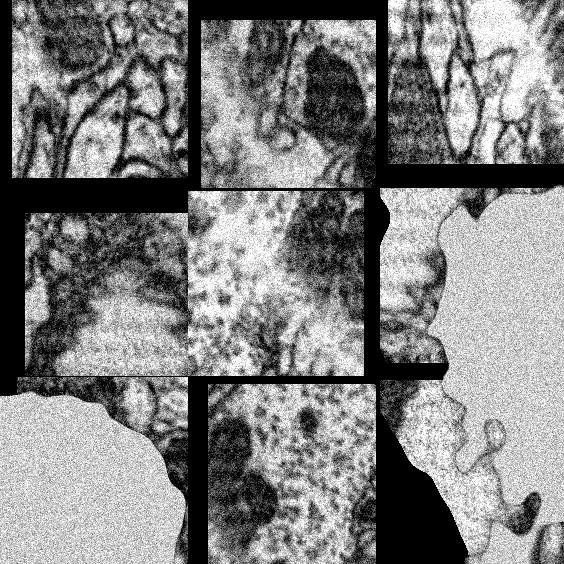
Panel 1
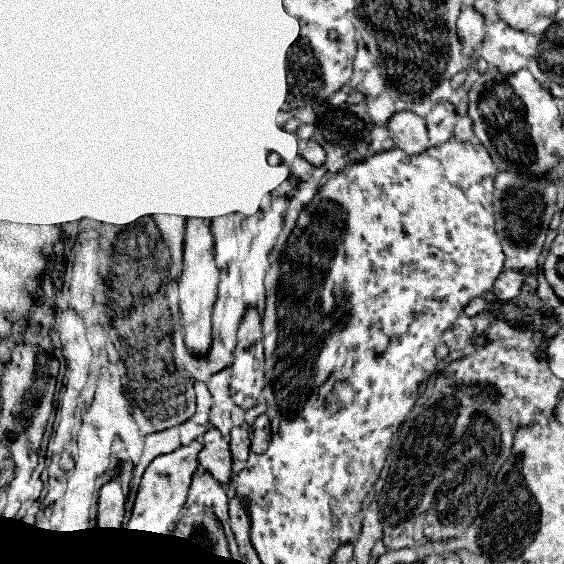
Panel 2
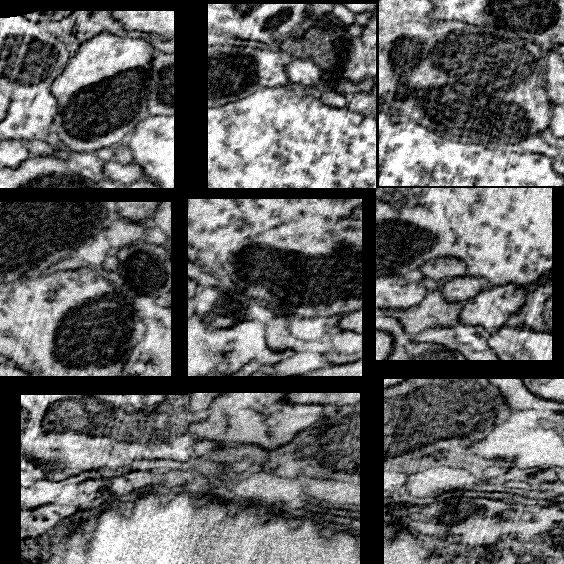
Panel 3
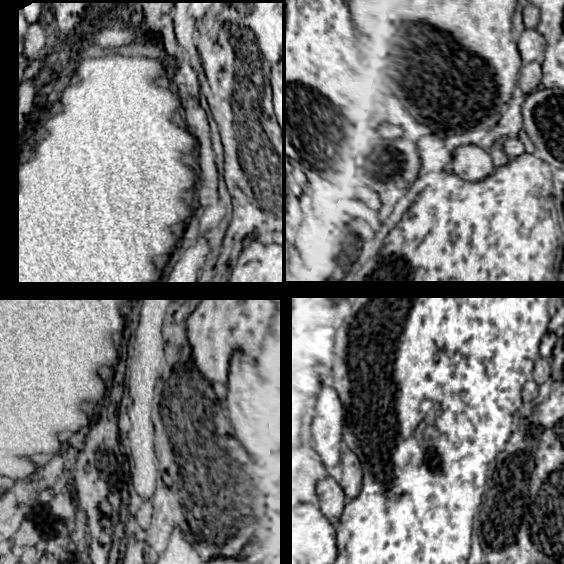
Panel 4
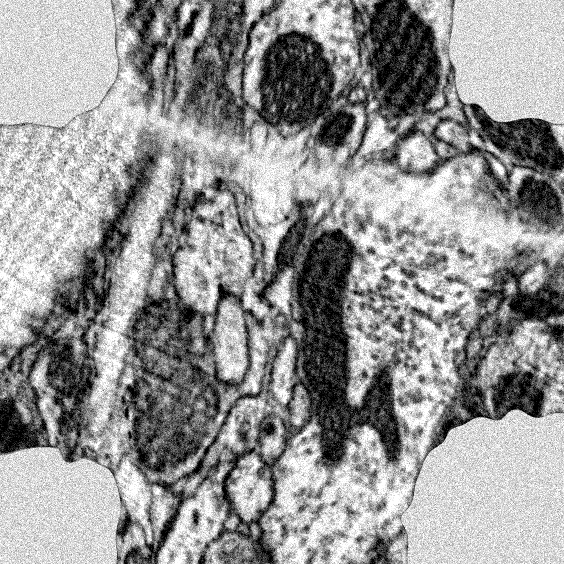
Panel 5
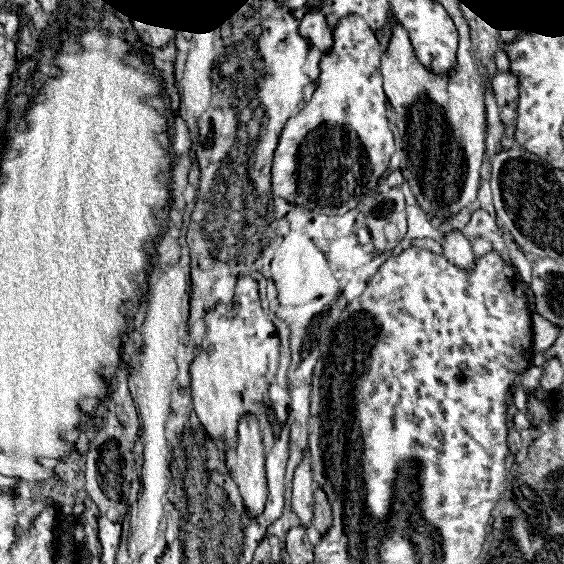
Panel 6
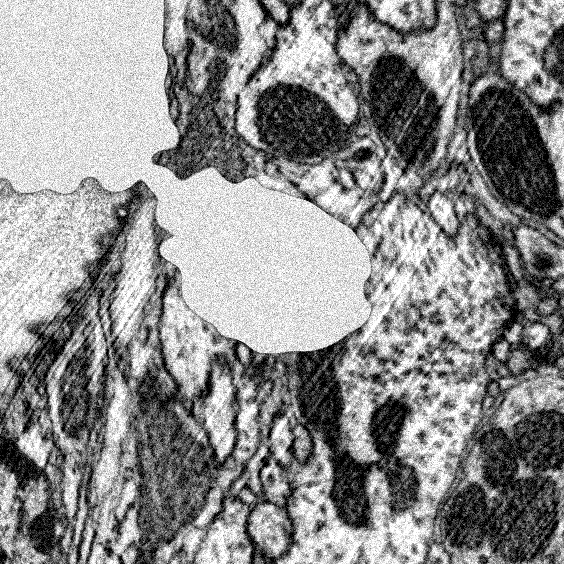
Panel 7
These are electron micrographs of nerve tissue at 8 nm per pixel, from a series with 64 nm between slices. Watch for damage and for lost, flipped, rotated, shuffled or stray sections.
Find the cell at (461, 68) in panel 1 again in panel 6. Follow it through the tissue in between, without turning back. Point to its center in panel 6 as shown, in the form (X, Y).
(251, 479)

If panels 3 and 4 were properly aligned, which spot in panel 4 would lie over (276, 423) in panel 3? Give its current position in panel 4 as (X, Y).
(212, 322)

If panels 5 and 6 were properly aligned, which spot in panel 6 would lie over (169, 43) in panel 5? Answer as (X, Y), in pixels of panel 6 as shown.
(188, 152)

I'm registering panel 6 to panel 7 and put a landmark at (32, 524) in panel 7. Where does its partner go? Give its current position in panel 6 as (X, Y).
(72, 563)

